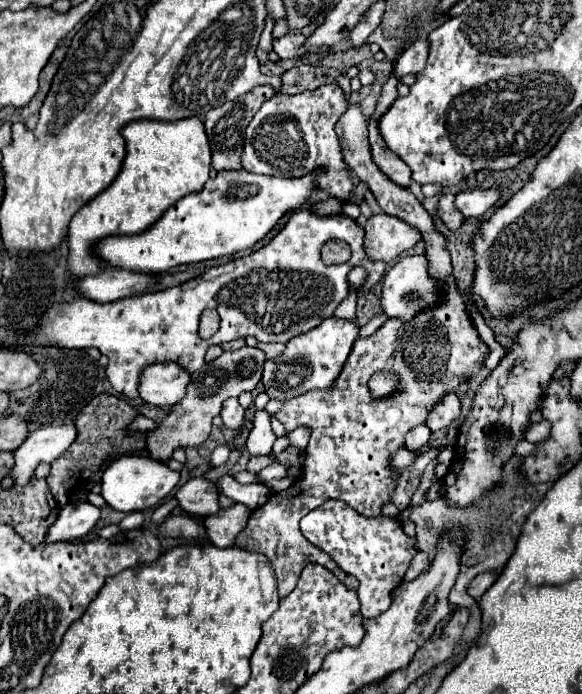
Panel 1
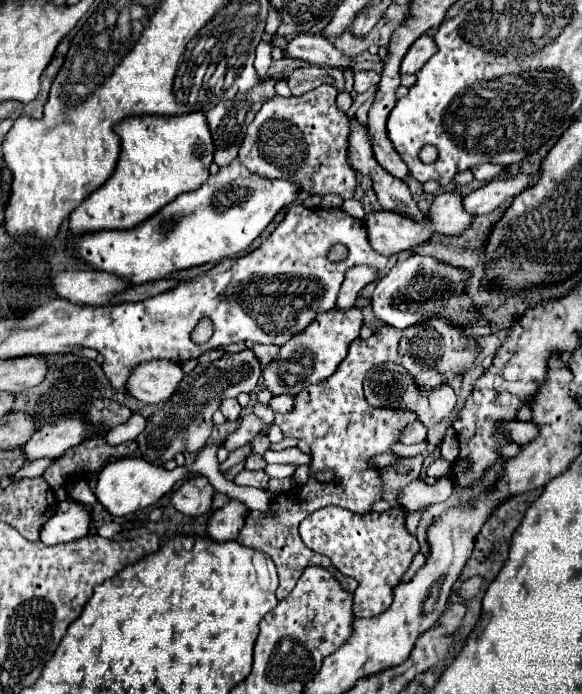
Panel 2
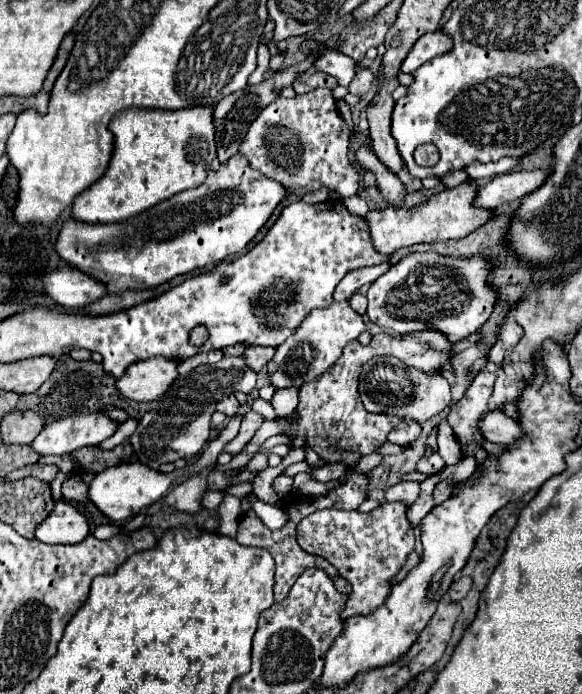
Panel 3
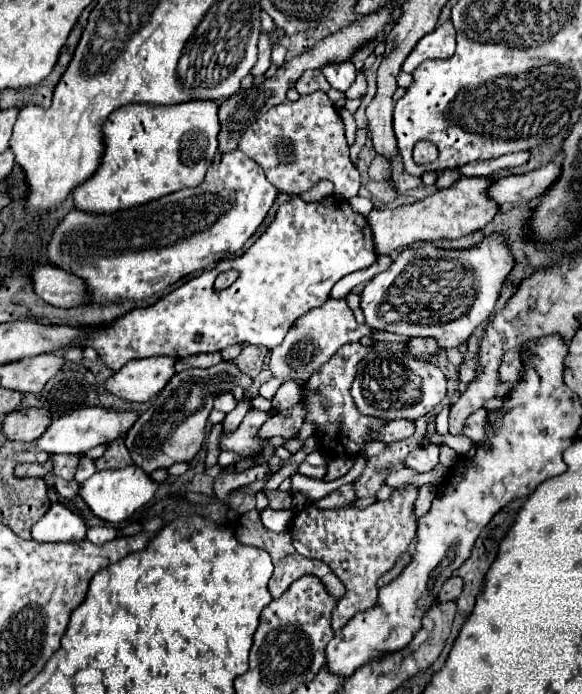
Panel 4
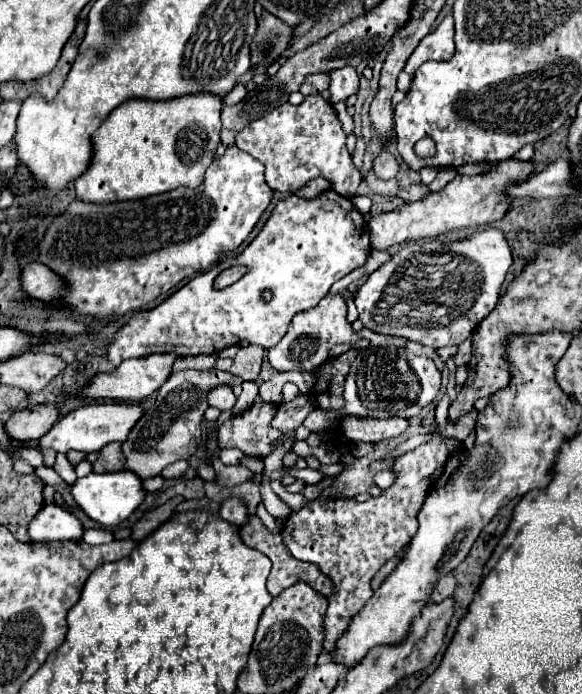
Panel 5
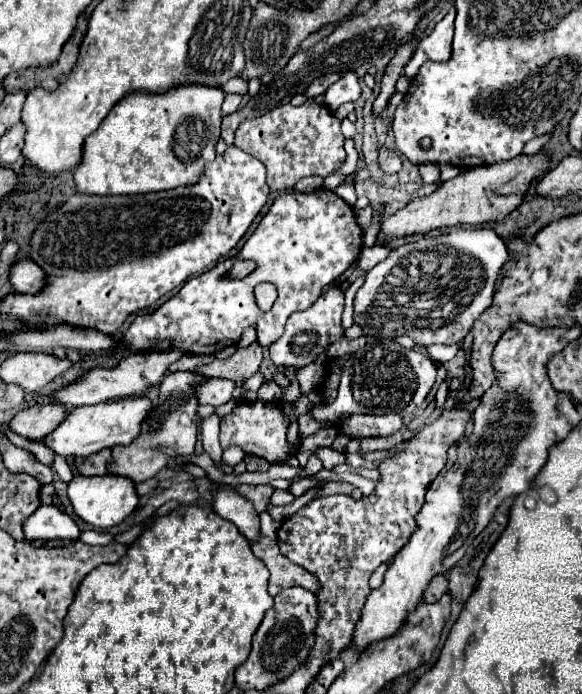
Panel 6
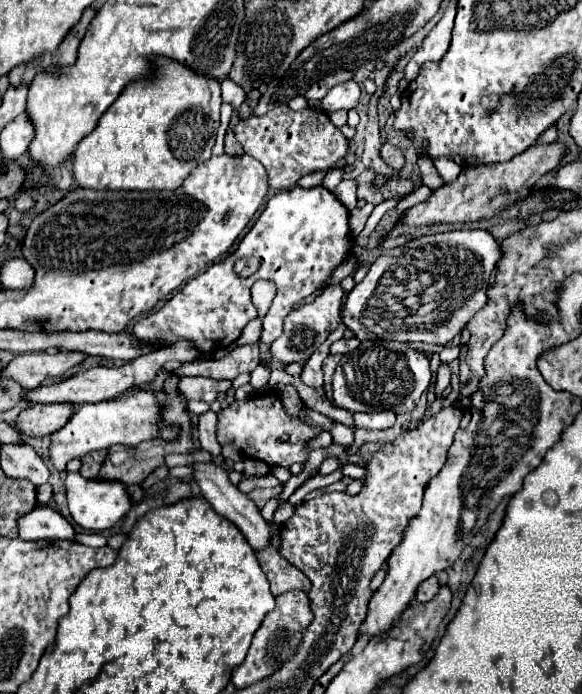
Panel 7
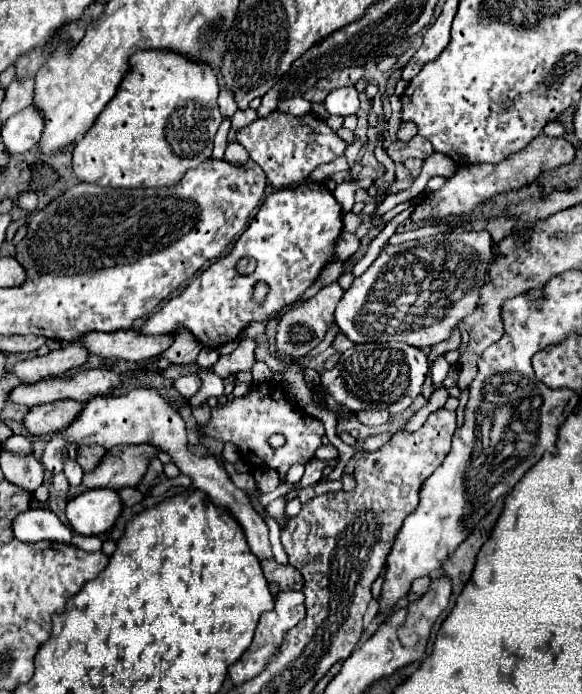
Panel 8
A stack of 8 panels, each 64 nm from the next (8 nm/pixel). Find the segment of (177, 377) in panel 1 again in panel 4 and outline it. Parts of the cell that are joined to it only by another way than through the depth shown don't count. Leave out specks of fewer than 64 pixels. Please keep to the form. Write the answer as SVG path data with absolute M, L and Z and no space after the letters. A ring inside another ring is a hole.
M150 356L142 360L132 360L112 374L104 388L106 392L120 396L130 402L146 402L150 396L156 396L164 384L174 376L174 358L172 356Z

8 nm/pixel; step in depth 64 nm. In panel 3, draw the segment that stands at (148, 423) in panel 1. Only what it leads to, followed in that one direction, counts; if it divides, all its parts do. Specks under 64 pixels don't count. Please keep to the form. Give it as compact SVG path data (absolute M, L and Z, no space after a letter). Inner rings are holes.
M128 418L125 422L121 423L116 432L99 444L99 447L103 450L112 450L118 444L127 441L128 438L134 433L138 426L138 420L135 418Z

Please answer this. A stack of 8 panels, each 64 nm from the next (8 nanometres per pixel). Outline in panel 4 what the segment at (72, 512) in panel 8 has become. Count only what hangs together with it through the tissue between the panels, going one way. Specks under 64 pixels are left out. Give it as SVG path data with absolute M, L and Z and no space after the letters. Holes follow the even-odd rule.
M128 466L128 468L122 468L122 470L96 472L88 480L80 482L78 496L86 502L86 506L92 510L92 514L96 518L102 518L102 520L112 522L112 524L120 524L126 518L130 518L138 508L142 508L144 504L148 504L154 498L154 492L158 488L160 486L156 482L152 482L150 476L142 468Z

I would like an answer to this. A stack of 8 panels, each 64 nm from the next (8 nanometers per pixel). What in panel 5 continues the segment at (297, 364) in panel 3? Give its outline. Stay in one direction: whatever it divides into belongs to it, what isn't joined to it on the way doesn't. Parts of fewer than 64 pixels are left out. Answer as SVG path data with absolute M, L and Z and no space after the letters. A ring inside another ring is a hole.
M328 294L314 308L304 310L304 312L300 312L292 318L284 338L268 350L268 360L278 372L288 372L288 370L310 372L310 370L318 368L320 364L324 364L328 360L328 352L330 352L332 346L350 344L350 342L356 342L360 338L370 340L374 346L396 346L396 348L402 347L408 341L400 336L372 334L366 328L360 334L354 334L348 320L346 320L346 302L344 302L344 298L340 294Z

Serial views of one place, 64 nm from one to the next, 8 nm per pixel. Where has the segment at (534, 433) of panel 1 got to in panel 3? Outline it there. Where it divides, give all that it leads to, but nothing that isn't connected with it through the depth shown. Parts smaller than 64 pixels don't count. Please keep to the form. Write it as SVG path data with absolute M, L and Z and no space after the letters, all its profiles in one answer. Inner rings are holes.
M500 410L496 412L486 412L480 422L480 432L484 436L484 440L488 442L498 442L498 444L510 444L512 440L520 438L522 430L518 426L516 420L508 418L506 414L502 414Z

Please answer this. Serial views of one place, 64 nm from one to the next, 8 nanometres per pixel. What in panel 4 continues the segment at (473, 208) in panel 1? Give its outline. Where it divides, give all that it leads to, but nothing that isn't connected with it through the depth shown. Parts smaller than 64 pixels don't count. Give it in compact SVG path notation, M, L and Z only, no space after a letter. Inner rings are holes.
M550 162L538 170L520 174L520 176L504 176L504 178L496 178L492 188L490 188L490 196L500 202L518 202L518 200L534 200L538 196L542 196L560 176L562 172L562 164Z

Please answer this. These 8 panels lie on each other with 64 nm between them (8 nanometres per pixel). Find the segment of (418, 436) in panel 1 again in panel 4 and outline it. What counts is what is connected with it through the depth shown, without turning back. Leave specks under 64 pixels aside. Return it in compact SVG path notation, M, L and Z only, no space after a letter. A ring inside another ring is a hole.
M392 420L392 422L386 422L380 430L372 430L374 434L370 434L374 440L380 440L384 444L390 444L390 442L396 442L396 440L404 440L408 436L414 434L414 422L408 422L408 420Z

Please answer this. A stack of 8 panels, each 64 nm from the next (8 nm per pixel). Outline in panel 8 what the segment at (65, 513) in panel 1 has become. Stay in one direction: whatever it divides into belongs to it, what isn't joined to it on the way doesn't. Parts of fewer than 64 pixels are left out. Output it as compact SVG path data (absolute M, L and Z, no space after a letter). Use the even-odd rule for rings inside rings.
M32 508L16 516L12 522L12 532L14 538L18 538L20 542L50 540L50 542L70 544L72 540L70 528L66 528L54 512L42 508Z

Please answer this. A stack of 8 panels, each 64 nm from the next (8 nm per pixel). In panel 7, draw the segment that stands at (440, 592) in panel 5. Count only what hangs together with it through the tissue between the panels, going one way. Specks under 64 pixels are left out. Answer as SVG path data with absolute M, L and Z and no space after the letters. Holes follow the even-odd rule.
M430 576L428 580L424 580L420 586L418 586L418 592L416 592L416 600L418 602L426 602L428 598L432 598L436 592L438 592L440 584L436 580L436 576Z

